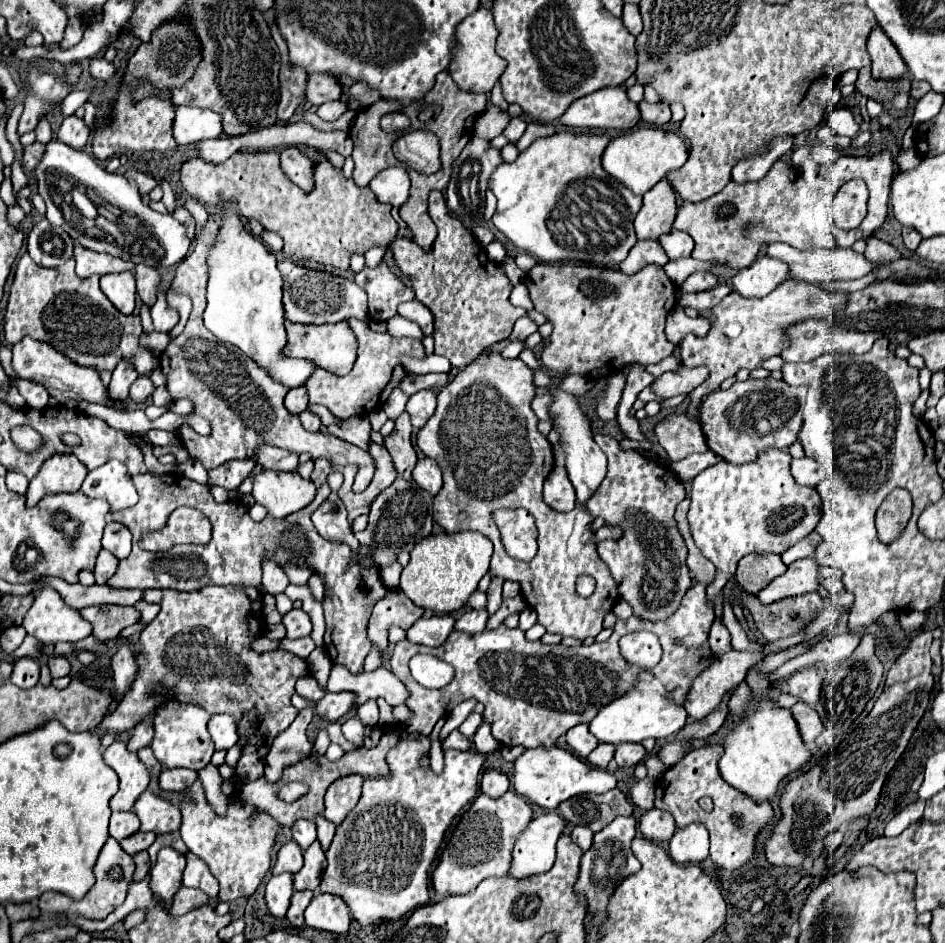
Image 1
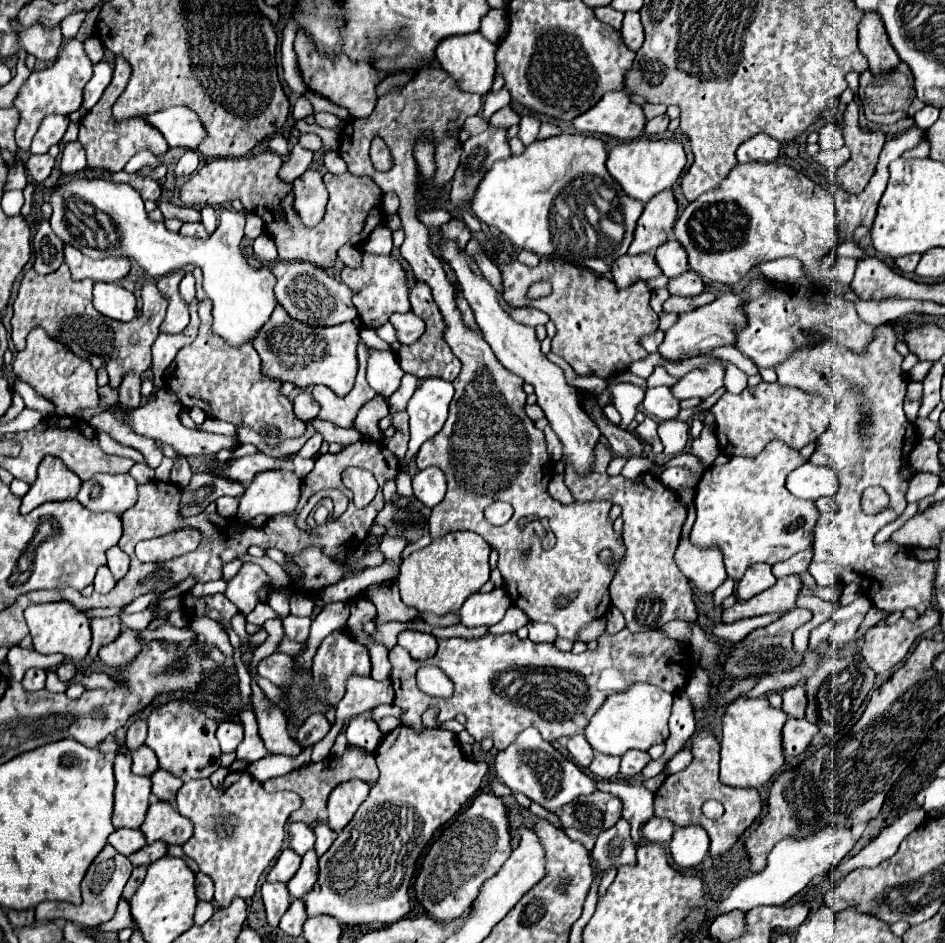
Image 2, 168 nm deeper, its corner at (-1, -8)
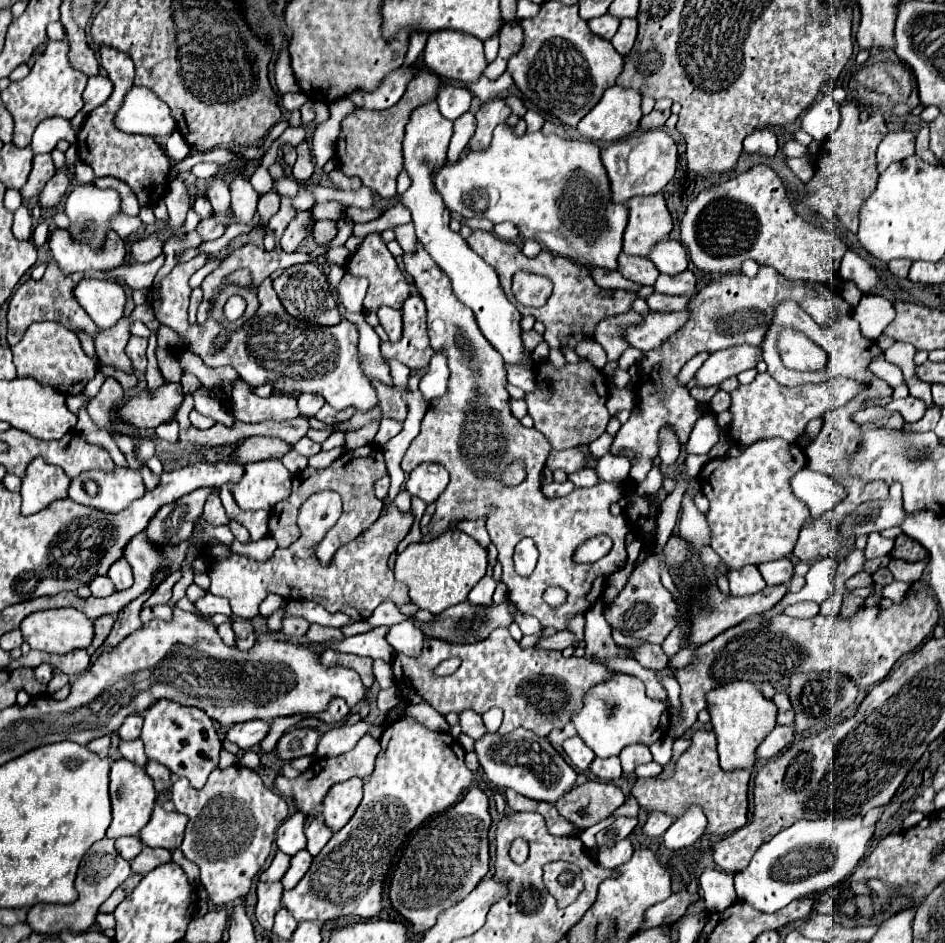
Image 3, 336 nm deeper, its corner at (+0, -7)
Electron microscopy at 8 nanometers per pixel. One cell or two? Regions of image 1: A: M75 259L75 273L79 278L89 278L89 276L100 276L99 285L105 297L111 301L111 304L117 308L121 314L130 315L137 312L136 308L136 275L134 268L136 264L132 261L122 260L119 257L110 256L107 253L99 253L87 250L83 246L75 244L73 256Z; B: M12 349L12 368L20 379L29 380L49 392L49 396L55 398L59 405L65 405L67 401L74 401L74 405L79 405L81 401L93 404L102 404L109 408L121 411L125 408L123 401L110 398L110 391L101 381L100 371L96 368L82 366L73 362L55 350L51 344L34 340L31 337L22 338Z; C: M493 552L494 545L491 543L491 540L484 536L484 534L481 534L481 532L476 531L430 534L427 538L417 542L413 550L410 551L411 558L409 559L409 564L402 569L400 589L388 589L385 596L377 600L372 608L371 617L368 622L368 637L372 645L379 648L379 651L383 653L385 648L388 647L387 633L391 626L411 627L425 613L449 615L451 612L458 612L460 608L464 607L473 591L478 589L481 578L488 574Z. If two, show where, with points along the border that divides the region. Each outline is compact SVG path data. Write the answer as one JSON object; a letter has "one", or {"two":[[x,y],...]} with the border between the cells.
{"A":{"two":[[132,272],[125,270],[100,276]]},"B":"one","C":{"two":[[399,590],[413,602],[426,612]]}}

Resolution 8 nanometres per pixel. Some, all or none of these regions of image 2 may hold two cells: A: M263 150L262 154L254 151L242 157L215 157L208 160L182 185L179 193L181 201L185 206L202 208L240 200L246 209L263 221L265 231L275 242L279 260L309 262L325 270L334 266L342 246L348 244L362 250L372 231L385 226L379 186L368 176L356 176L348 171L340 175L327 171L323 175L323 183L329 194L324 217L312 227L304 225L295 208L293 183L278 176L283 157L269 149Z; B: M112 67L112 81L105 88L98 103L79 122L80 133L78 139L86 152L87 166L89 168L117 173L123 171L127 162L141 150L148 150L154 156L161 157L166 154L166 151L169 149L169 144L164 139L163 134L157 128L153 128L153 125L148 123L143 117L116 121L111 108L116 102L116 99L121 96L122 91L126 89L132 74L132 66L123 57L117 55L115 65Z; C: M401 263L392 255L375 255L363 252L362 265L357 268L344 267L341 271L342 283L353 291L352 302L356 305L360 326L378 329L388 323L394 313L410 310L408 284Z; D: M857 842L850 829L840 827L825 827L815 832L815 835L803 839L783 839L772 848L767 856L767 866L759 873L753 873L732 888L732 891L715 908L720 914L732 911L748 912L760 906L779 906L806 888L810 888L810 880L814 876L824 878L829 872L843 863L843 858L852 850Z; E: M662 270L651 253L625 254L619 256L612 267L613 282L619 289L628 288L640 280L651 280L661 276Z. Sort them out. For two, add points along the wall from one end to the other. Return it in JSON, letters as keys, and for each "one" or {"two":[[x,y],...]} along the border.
{"A":"one","B":"one","C":"one","D":"one","E":"one"}

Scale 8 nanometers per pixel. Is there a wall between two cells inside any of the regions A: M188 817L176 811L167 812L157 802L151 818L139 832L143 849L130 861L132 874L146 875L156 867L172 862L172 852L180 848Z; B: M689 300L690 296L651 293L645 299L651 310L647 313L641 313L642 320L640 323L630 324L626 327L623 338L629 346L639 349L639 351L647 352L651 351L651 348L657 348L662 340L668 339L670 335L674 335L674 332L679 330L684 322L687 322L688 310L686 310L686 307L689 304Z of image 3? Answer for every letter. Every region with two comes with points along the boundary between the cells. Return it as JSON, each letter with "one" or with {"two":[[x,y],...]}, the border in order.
{"A":{"two":[[143,846],[167,848],[171,852]]},"B":{"two":[[685,310],[671,312],[650,311]]}}

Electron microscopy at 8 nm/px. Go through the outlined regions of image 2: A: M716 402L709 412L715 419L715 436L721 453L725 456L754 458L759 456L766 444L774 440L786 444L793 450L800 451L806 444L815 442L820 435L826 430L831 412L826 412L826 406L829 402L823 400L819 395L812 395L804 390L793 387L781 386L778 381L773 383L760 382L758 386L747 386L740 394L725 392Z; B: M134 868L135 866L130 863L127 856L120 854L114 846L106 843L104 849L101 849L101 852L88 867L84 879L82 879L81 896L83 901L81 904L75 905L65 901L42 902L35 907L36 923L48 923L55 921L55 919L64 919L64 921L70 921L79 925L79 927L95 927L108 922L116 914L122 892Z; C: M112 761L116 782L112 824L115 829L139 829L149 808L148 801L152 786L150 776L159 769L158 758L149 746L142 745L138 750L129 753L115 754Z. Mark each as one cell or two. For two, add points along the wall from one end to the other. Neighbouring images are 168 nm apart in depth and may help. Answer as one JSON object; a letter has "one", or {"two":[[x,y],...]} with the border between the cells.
{"A":"one","B":"one","C":{"two":[[130,752],[132,760],[131,769],[139,775],[149,777]]}}

